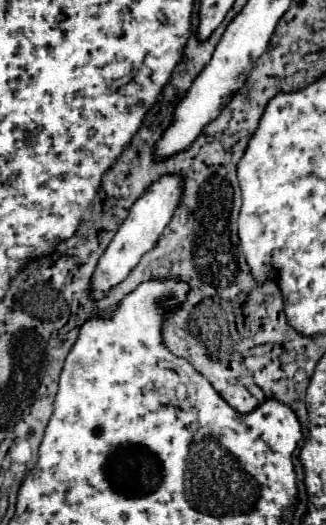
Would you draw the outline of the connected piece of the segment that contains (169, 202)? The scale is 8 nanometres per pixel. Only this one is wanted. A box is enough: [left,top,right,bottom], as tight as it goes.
[92,175,184,299]

